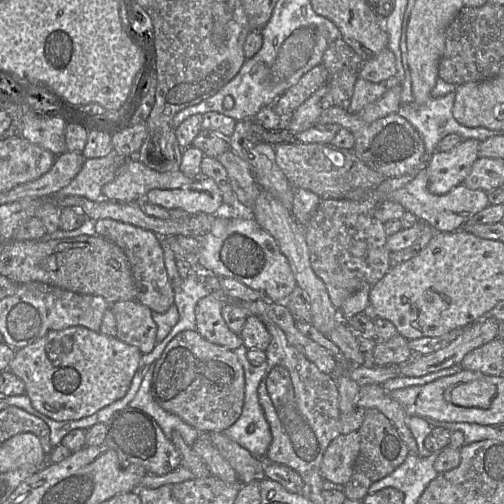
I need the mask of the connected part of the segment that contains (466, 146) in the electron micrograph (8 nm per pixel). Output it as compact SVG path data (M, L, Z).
M464 139L447 152L435 151L427 157L428 190L444 195L462 184L479 158L480 143L476 139Z

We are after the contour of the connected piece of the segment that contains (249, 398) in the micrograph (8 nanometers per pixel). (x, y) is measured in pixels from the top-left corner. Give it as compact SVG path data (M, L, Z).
M241 345L234 350L244 369L245 400L238 420L223 433L246 448L256 458L267 462L267 451L272 441L270 426L259 402L258 387L266 371L266 361L253 366L248 358L248 349Z

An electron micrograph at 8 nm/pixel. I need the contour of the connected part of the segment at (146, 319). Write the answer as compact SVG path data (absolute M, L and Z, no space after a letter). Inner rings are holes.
M137 300L116 302L111 309L116 318L116 337L137 347L142 354L152 352L157 345L157 325L152 310Z

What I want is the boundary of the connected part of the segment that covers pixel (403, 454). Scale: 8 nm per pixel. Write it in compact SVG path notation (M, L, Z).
M374 408L366 409L358 434L360 436L359 453L354 464L353 474L344 485L343 493L348 499L362 502L368 494L370 485L389 475L401 465L409 454L409 450L392 422Z

